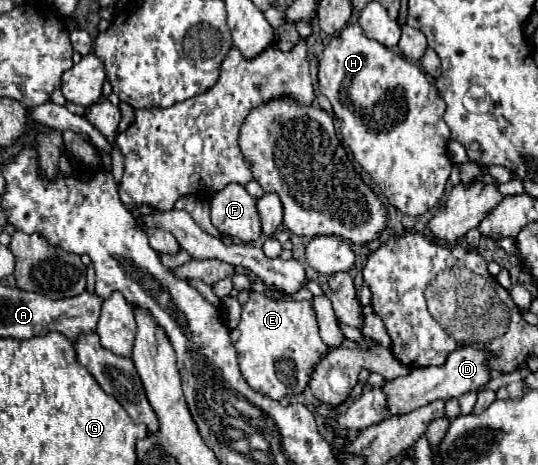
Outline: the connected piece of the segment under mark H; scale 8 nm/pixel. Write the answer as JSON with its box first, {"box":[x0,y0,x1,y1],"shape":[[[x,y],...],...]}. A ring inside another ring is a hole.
{"box":[319,24,453,216],"shape":[[[347,24],[341,34],[327,44],[323,58],[319,60],[319,92],[325,94],[333,104],[343,142],[349,146],[353,158],[361,164],[361,168],[371,174],[373,182],[381,188],[389,204],[393,204],[401,214],[421,216],[441,200],[453,166],[447,154],[451,134],[443,120],[445,102],[421,68],[417,68],[401,54],[385,48],[383,44],[365,38],[359,24]],[[385,98],[389,104],[387,116],[375,120],[373,108],[377,104],[383,104]]]}

